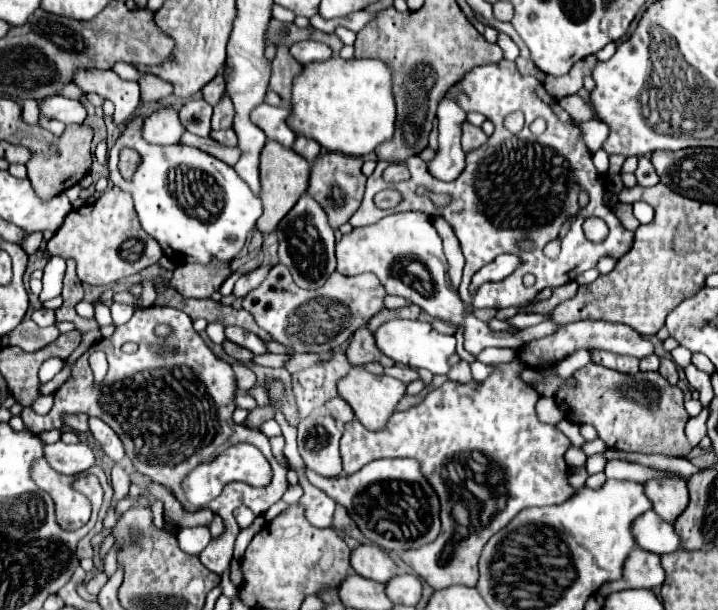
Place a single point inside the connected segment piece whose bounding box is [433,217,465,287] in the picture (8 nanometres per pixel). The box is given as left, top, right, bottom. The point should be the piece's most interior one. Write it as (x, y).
(453, 253)

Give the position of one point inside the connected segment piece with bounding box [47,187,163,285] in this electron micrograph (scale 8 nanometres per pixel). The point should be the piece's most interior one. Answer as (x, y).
(105, 238)

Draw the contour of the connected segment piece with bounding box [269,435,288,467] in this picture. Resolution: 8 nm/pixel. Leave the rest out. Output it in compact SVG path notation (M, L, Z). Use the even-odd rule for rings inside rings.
M274 436L269 438L270 444L271 444L271 449L274 457L283 465L284 467L288 467L287 465L287 458L285 457L283 453L284 445L285 445L285 440L283 436Z

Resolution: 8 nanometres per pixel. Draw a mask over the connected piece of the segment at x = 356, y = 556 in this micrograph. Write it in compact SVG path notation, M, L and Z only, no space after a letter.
M359 545L357 549L353 549L351 567L357 575L379 583L387 583L391 577L397 575L397 565L377 545Z

